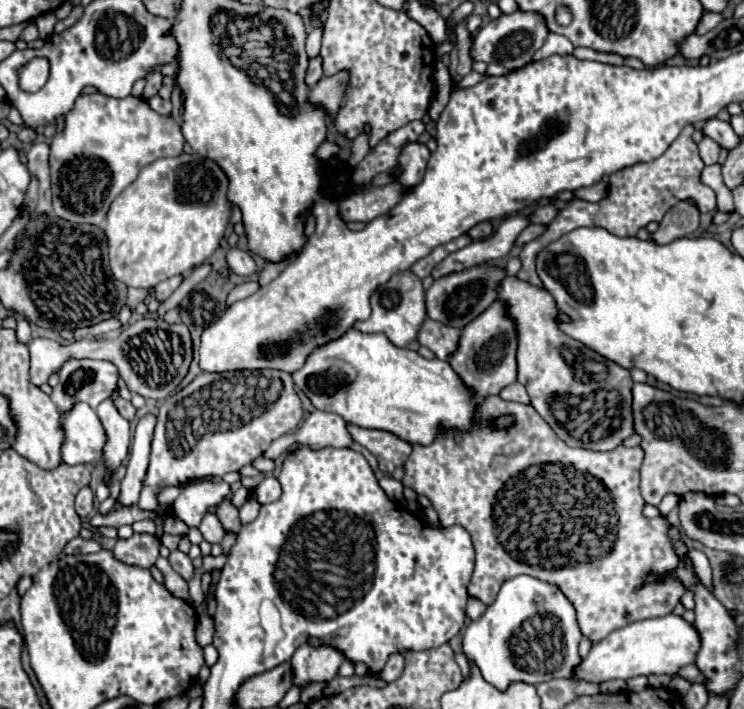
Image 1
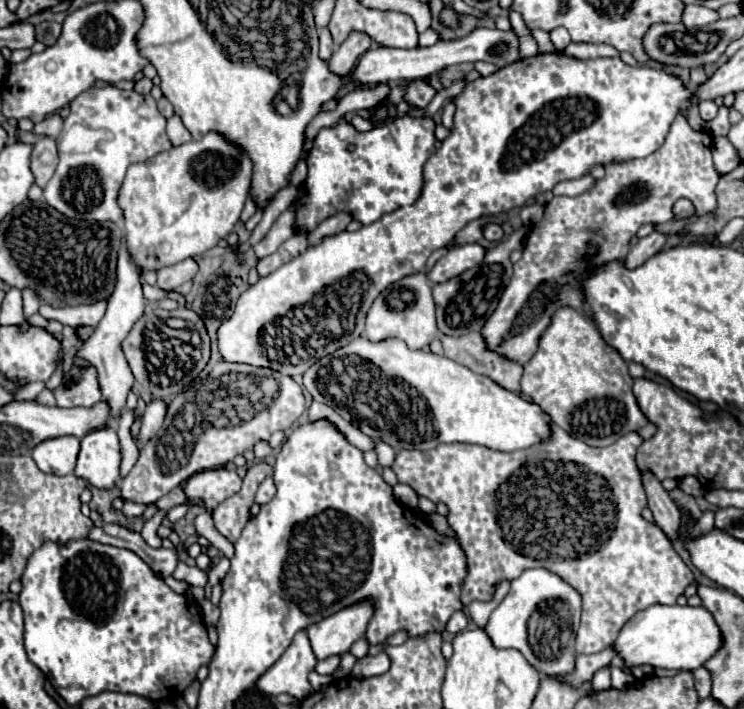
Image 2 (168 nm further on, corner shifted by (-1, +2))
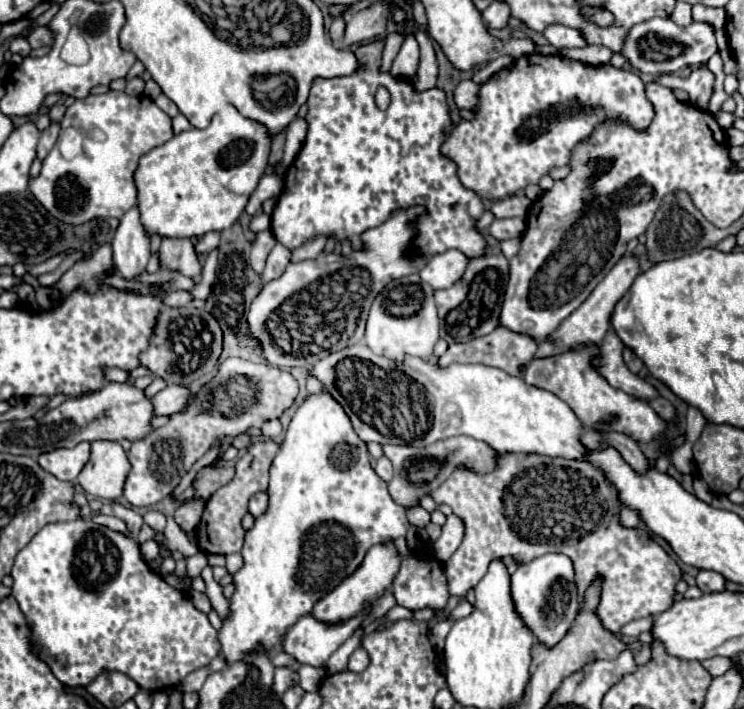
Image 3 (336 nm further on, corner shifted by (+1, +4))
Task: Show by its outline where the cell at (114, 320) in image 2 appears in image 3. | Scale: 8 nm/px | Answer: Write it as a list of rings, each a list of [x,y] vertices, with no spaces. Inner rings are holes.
[[[137,208],[125,212],[119,222],[119,228],[113,238],[113,266],[117,274],[125,280],[133,280],[135,276],[145,272],[145,266],[151,258],[149,252],[149,238],[141,228]]]

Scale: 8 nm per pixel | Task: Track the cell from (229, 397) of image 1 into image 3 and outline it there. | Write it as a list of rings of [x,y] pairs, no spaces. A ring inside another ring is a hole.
[[[227,358],[219,364],[217,376],[207,382],[195,398],[185,404],[183,410],[173,414],[169,422],[145,438],[133,442],[127,458],[131,462],[131,472],[125,480],[123,496],[133,506],[151,506],[163,500],[179,484],[179,480],[189,472],[189,468],[211,450],[215,442],[227,436],[239,436],[249,428],[261,428],[263,422],[281,418],[287,408],[295,402],[299,394],[297,380],[269,364],[255,364],[241,358]]]

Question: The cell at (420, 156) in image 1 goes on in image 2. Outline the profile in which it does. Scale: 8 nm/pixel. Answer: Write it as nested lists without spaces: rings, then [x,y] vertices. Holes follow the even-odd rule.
[[[387,104],[387,118],[391,122],[379,120],[375,116],[377,108],[369,108],[371,112],[371,128],[369,132],[357,132],[351,122],[345,118],[339,118],[339,122],[331,128],[319,130],[319,134],[313,140],[313,148],[307,154],[307,178],[303,184],[305,196],[299,198],[297,210],[295,210],[295,230],[301,234],[309,234],[319,226],[319,222],[327,220],[331,214],[347,212],[353,220],[359,220],[361,224],[373,224],[383,214],[393,212],[405,204],[413,204],[423,188],[423,166],[427,158],[435,150],[435,122],[433,118],[415,118],[411,114],[397,116],[397,108],[393,104]]]

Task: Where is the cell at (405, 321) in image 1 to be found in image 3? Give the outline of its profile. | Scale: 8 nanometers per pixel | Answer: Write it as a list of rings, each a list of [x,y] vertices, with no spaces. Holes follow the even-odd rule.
[[[411,274],[401,280],[389,282],[373,300],[367,318],[365,340],[377,356],[401,360],[403,354],[411,354],[429,360],[433,356],[433,346],[439,340],[439,320],[433,300],[433,288],[425,284],[419,278],[419,274]]]

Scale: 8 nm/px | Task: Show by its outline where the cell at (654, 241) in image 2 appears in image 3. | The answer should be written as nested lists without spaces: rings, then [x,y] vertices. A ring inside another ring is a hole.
[[[627,254],[623,256],[613,268],[611,272],[597,284],[597,288],[589,294],[589,298],[573,312],[569,314],[561,326],[557,328],[557,332],[553,336],[549,336],[545,342],[539,344],[539,350],[535,356],[551,356],[553,352],[563,352],[565,348],[577,348],[577,344],[601,344],[605,334],[609,332],[609,316],[613,306],[617,304],[617,300],[629,290],[629,286],[633,284],[635,276],[639,274],[639,258],[635,254]]]

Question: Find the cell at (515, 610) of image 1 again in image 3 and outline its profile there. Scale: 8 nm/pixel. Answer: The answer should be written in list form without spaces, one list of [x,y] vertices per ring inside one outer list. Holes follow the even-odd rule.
[[[545,554],[531,560],[529,564],[519,566],[511,576],[511,598],[515,612],[519,614],[521,622],[533,632],[537,642],[545,648],[557,646],[567,636],[579,610],[571,560],[561,554]]]

